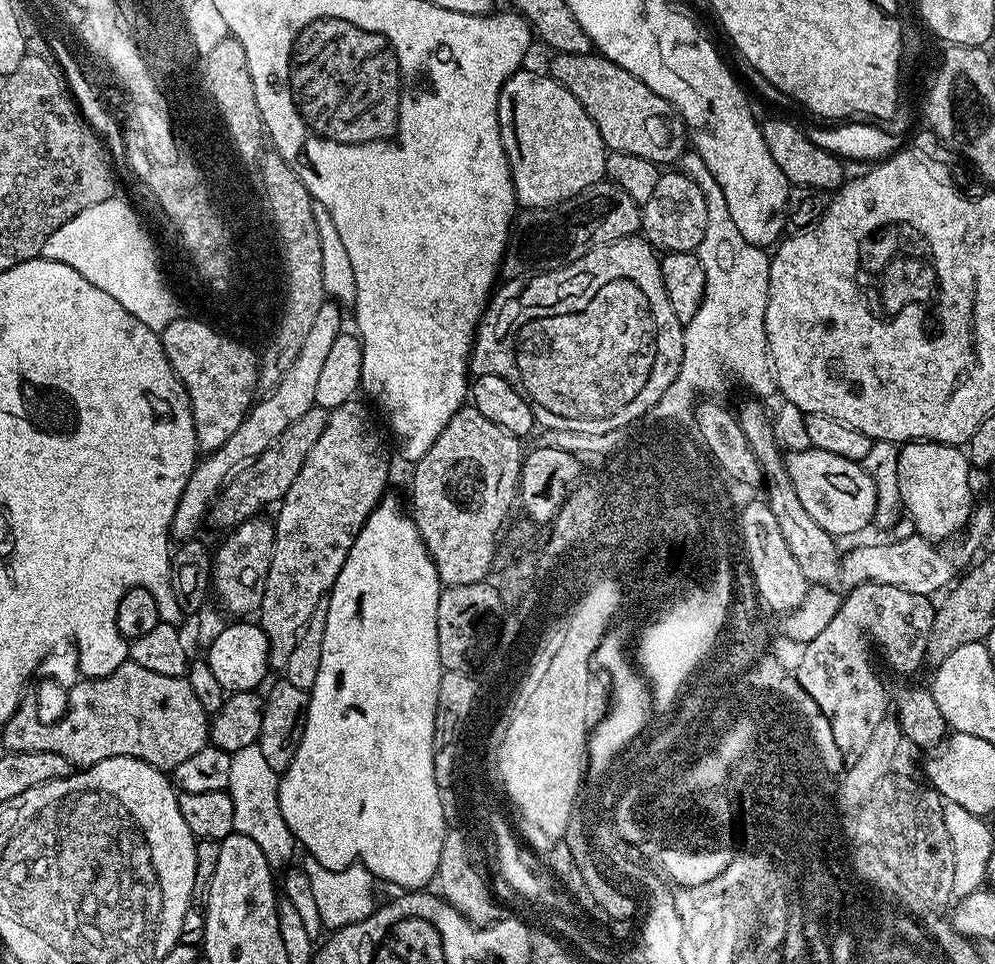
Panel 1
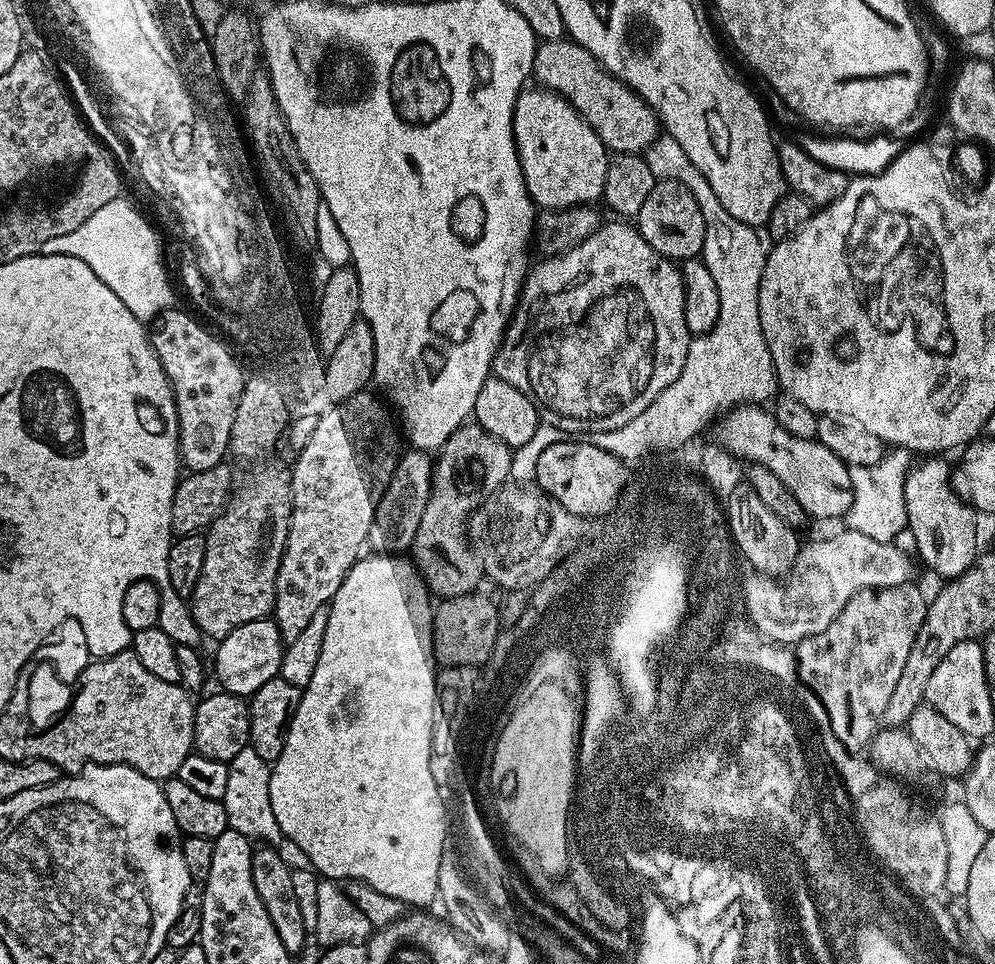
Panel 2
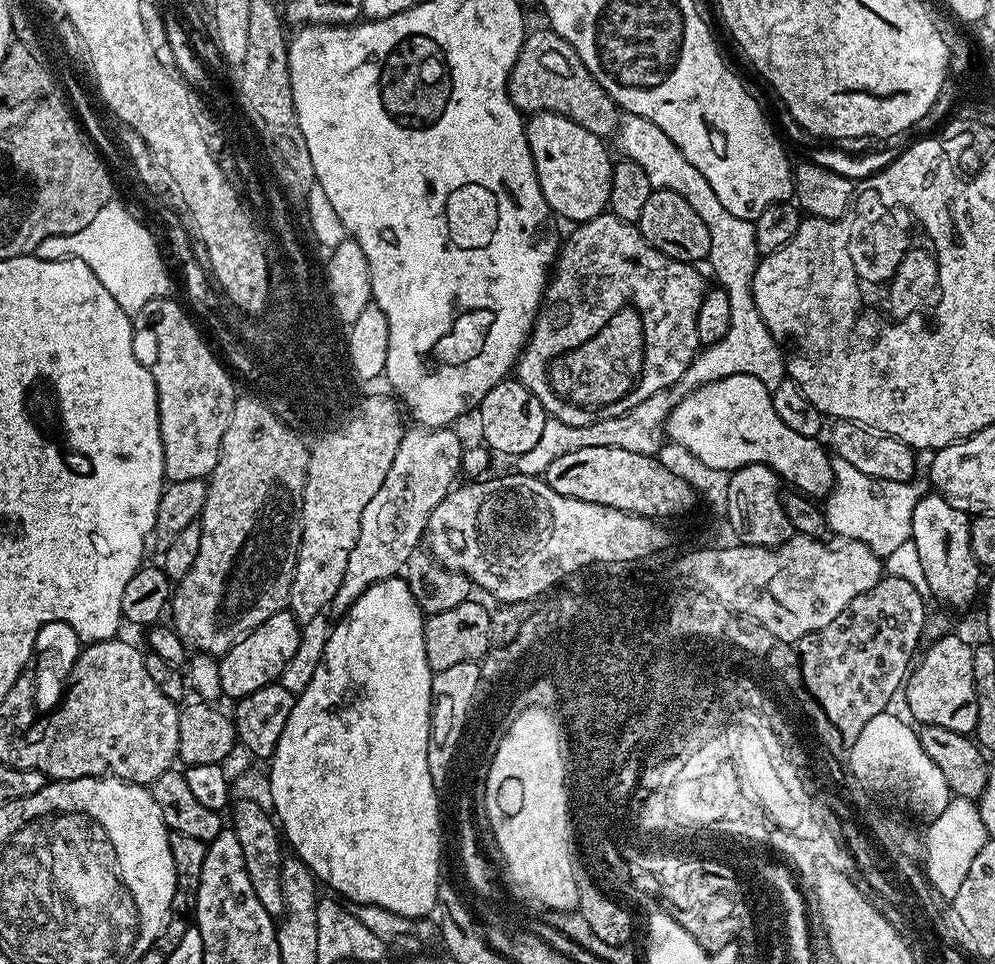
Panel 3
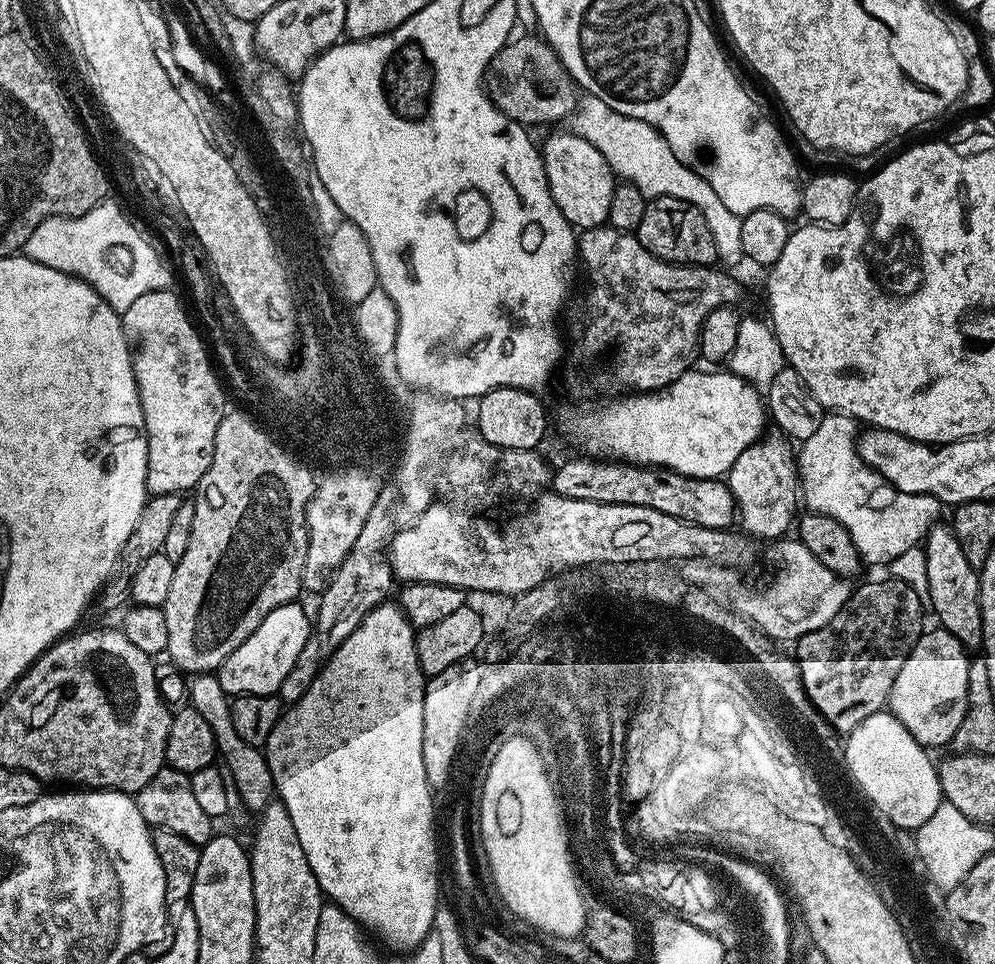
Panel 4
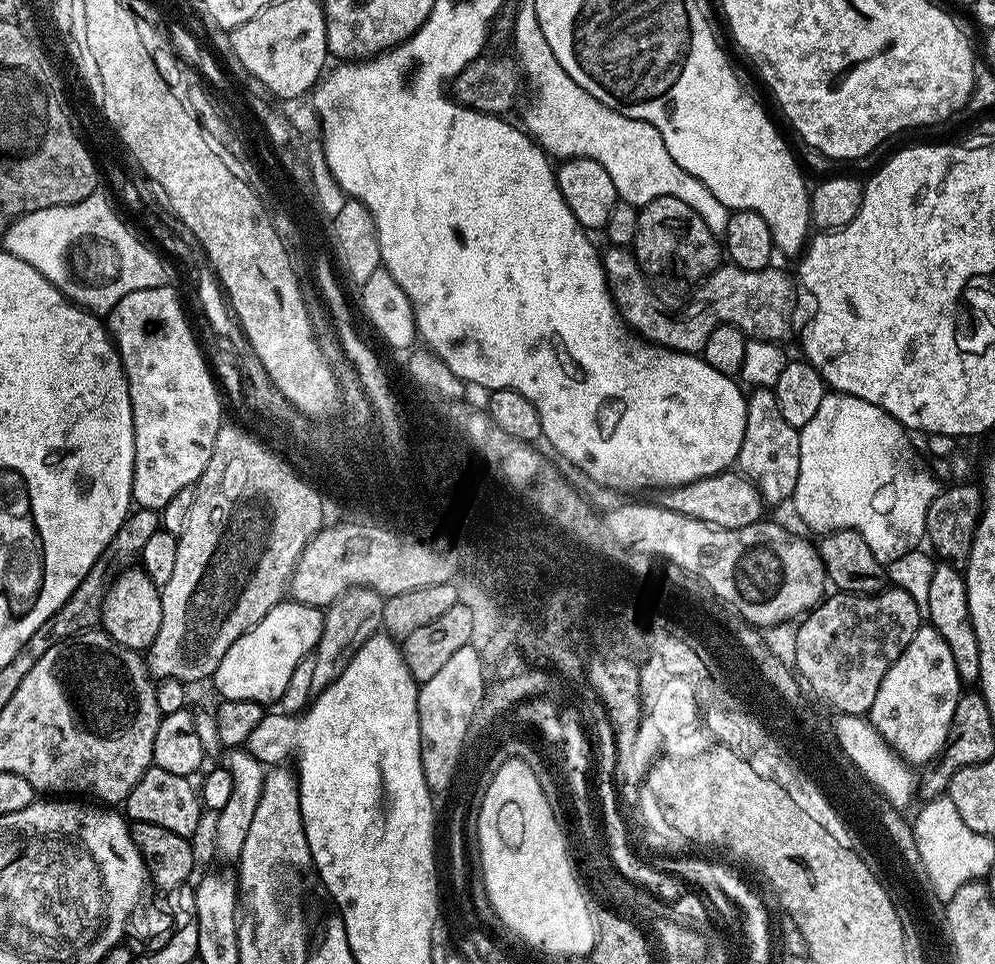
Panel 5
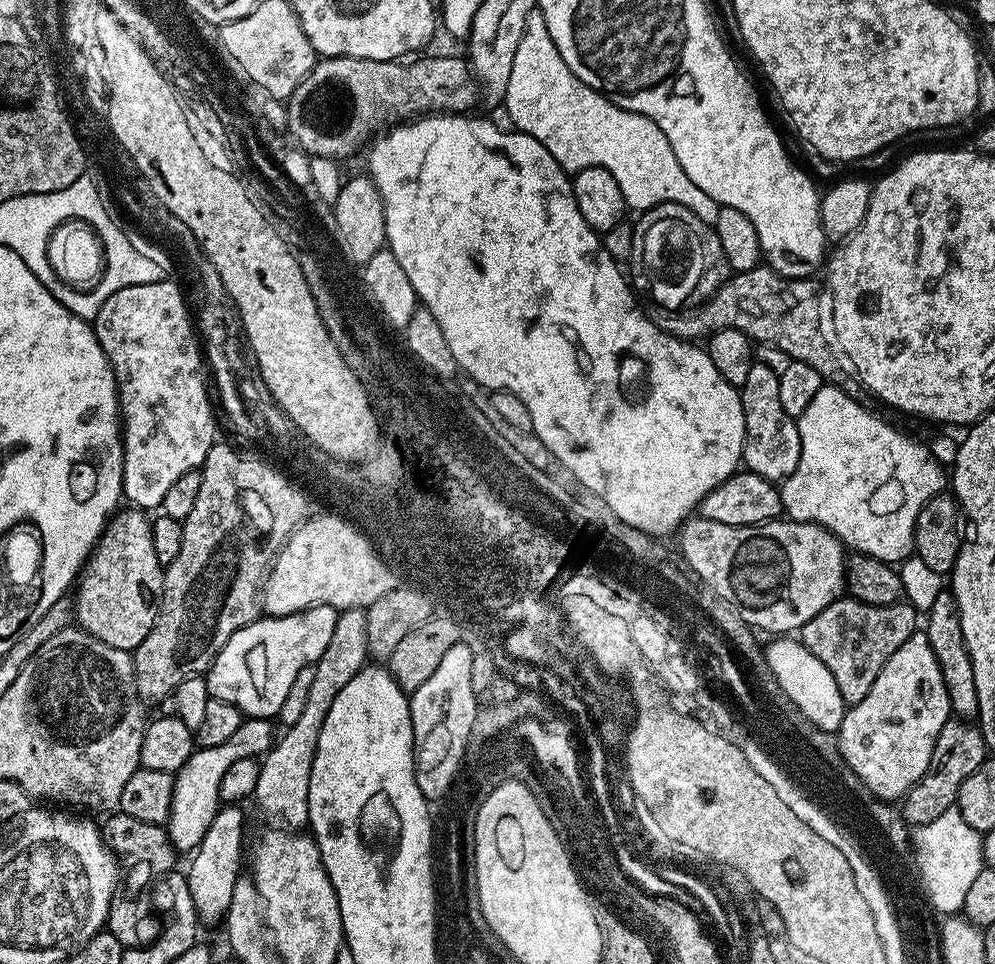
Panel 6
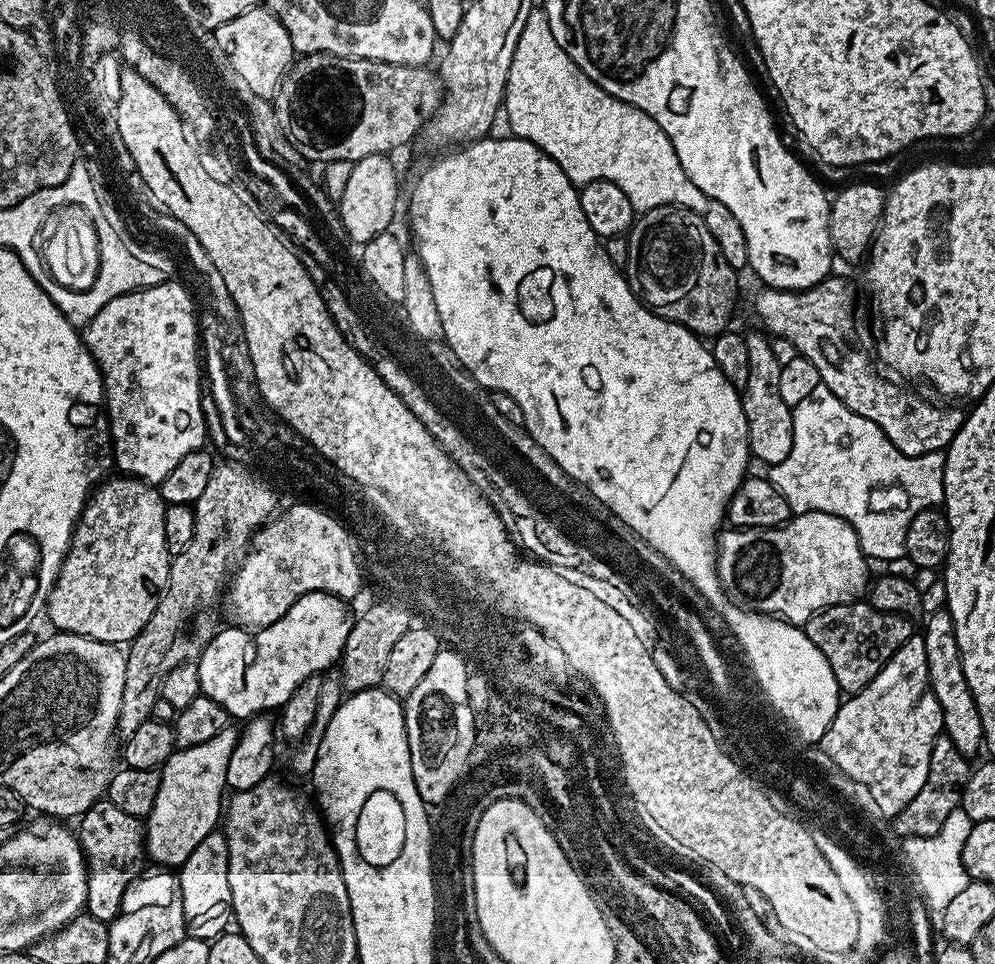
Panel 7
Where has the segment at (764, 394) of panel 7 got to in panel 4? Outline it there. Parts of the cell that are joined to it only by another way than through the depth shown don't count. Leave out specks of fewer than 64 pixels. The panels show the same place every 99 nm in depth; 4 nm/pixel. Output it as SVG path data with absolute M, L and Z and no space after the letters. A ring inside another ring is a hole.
M765 434L742 450L726 474L726 483L734 494L739 531L757 541L775 542L781 539L787 533L784 531L793 527L797 515L798 469L794 448L783 435L775 435Z

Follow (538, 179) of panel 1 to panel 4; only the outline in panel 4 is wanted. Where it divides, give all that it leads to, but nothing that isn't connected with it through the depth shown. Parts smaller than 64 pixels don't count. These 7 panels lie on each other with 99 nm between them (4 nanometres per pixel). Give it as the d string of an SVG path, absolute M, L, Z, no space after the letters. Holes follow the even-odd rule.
M565 130L554 133L545 144L542 144L542 155L550 194L554 194L558 210L562 210L562 214L570 221L572 227L583 230L607 225L610 198L614 198L618 177L606 162L606 158L602 158L601 152L590 146L586 138L576 135L571 130Z

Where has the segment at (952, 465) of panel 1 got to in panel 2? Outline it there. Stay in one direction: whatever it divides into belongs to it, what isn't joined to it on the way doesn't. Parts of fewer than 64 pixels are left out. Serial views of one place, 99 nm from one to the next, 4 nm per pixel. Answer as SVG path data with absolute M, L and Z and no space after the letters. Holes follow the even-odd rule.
M924 458L913 463L906 478L907 531L916 543L915 555L932 572L943 578L961 576L978 555L976 519L978 513L952 489L952 468L944 458Z

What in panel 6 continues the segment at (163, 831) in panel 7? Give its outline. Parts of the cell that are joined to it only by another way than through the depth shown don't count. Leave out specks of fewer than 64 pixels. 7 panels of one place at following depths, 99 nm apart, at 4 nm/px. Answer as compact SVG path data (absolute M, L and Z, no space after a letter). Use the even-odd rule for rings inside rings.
M245 718L242 726L238 726L234 738L230 742L222 742L217 748L197 747L192 757L186 764L174 774L174 794L170 802L170 814L168 815L168 841L177 853L191 853L197 849L210 826L214 813L214 805L218 800L218 789L222 782L222 774L234 763L235 760L247 760L261 755L260 748L260 724L256 718Z

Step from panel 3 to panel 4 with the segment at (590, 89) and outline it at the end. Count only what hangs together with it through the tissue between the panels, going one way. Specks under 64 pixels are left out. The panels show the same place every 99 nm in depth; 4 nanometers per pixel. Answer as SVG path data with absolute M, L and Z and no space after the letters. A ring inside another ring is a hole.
M536 34L524 35L528 36L517 35L509 39L502 50L494 54L484 73L488 97L498 110L502 110L502 114L506 114L506 118L525 126L567 121L578 107L578 85L562 66L558 54L547 40Z

